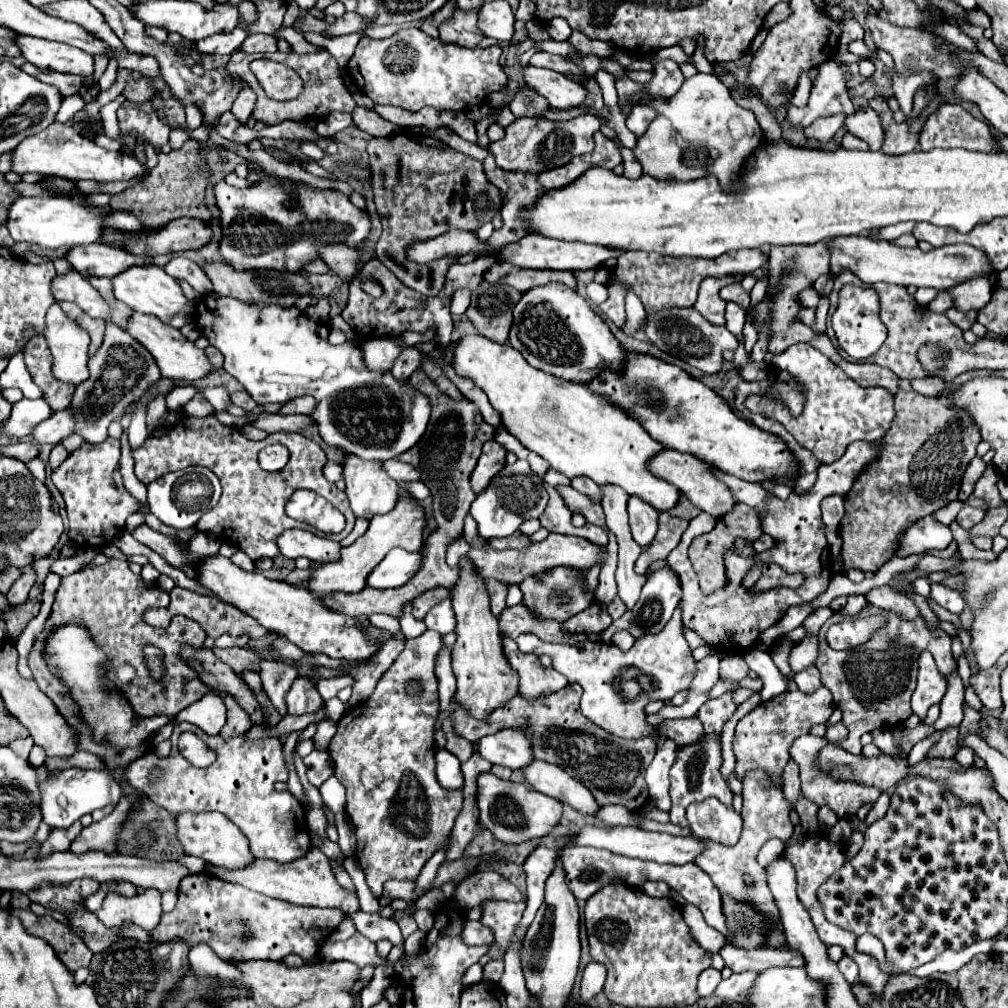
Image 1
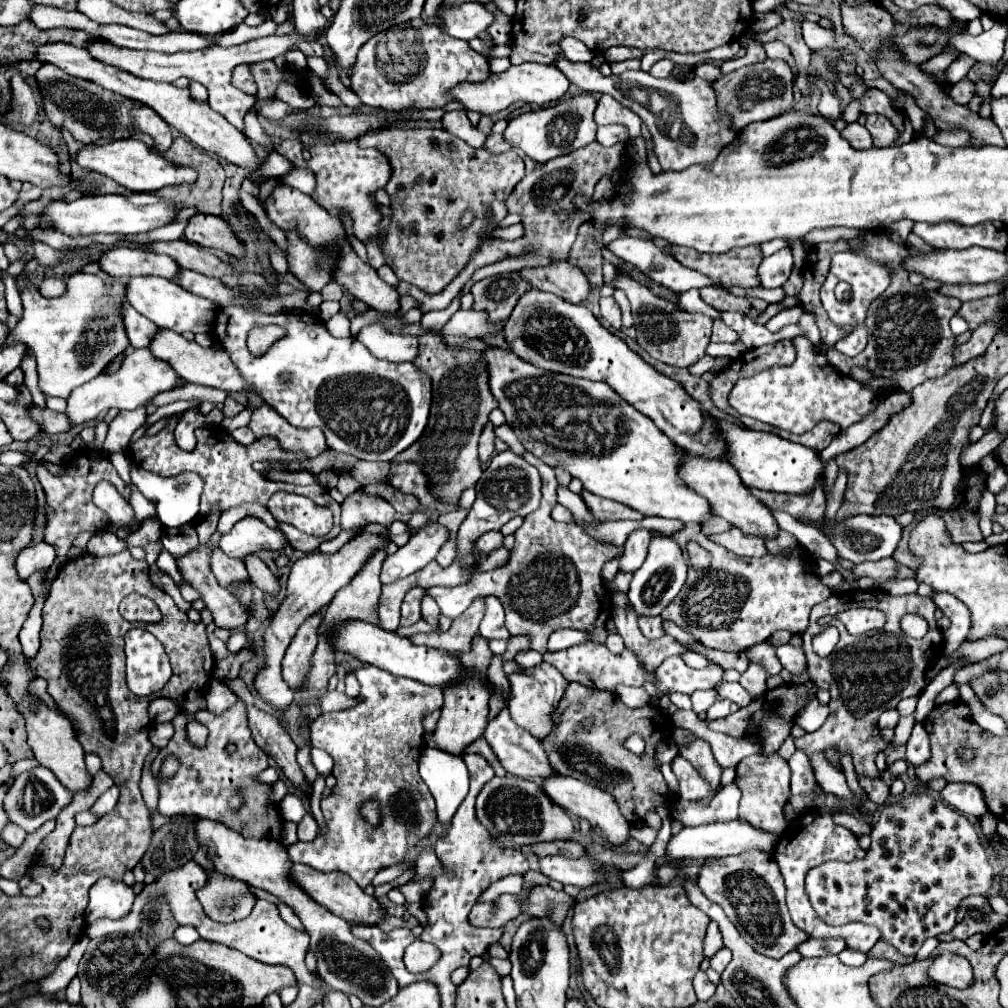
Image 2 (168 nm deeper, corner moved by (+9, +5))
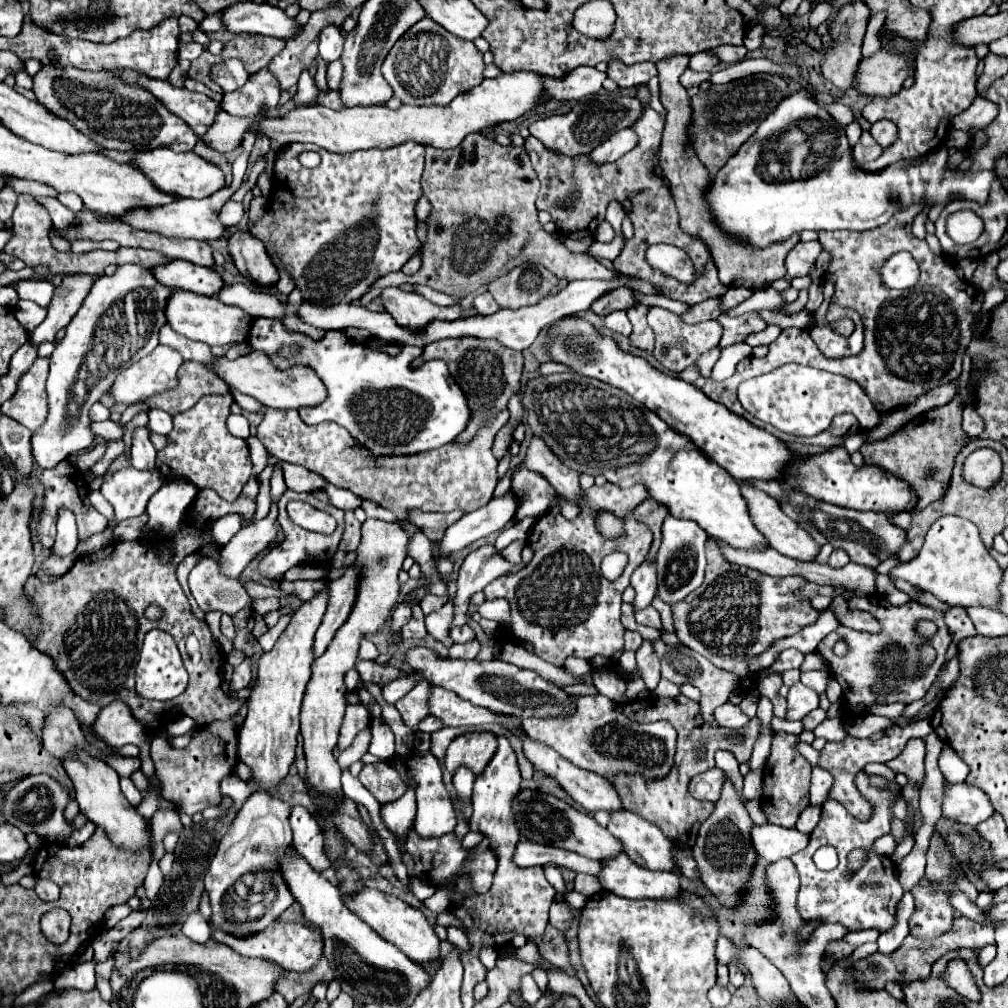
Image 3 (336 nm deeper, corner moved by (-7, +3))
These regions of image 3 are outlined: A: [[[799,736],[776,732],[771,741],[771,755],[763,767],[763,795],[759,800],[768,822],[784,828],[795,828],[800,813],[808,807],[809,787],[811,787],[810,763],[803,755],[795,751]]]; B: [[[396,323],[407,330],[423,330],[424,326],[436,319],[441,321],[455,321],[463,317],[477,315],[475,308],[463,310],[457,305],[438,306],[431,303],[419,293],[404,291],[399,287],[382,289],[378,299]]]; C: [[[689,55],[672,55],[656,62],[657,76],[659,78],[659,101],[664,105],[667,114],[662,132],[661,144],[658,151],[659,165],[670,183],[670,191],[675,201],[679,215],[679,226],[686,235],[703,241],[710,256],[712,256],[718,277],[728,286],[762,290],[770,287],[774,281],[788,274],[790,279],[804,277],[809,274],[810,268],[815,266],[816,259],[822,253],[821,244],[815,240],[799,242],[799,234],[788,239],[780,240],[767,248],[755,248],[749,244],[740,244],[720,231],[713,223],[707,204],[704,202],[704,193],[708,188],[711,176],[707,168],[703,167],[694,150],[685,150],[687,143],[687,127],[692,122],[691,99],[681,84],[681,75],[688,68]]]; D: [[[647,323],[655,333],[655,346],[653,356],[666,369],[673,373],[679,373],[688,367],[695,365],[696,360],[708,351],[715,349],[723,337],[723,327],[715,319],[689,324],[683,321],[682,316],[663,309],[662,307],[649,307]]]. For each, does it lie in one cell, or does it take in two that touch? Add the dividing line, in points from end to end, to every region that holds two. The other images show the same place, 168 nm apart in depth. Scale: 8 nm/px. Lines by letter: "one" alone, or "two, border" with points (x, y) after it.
A: one
B: one
C: two, border (798, 241), (788, 251), (783, 262), (787, 273)
D: one

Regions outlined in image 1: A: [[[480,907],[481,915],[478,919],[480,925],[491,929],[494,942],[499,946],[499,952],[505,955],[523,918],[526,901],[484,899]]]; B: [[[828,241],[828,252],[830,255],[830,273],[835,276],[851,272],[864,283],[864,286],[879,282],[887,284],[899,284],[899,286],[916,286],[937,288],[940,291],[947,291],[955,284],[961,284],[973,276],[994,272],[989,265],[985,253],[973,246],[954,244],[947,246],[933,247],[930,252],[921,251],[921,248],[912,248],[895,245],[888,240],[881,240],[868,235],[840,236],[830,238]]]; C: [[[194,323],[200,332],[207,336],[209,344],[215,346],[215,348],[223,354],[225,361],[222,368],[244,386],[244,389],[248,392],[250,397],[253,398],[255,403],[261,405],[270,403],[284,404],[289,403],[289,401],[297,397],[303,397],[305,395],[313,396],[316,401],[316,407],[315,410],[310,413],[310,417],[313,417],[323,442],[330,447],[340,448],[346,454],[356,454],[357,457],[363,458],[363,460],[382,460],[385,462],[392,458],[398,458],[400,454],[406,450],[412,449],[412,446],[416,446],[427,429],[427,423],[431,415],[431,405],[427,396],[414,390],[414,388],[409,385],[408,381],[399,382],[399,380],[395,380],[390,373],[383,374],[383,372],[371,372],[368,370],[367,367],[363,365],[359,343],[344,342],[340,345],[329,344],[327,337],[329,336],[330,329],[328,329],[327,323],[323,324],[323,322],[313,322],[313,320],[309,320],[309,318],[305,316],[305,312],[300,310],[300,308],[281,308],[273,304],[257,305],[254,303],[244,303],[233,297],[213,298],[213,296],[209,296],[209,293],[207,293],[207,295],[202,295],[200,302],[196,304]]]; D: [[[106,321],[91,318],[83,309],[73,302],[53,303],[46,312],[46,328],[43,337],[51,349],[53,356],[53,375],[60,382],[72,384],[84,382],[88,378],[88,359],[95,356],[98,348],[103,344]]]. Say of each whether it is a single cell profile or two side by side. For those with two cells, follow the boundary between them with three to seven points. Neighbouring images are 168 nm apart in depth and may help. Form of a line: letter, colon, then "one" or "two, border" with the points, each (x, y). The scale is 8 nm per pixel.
A: one
B: one
C: one
D: two, border (58, 303), (60, 309), (88, 334), (87, 355), (89, 357)

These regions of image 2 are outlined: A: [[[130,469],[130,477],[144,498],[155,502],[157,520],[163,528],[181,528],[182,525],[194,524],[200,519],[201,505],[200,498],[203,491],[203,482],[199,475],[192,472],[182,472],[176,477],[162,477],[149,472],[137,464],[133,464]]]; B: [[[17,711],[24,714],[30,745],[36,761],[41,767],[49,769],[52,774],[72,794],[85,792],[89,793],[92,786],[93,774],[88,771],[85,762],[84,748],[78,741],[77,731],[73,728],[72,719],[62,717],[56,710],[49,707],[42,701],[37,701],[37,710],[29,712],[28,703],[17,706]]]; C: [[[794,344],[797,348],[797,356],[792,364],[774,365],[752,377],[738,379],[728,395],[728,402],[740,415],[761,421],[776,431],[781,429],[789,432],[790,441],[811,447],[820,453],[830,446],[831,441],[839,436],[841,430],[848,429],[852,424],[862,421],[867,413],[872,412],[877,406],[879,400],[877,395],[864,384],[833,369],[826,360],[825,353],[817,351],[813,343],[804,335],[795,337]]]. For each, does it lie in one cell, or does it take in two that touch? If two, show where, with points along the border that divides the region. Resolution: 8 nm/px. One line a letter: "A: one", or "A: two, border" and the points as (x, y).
A: one
B: one
C: two, border (841, 429), (832, 421), (820, 420), (810, 430), (801, 434), (790, 433)

